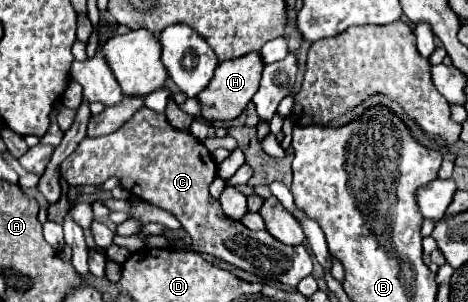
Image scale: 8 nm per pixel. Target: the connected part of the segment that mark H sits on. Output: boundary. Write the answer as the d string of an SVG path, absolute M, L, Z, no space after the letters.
M257 51L247 53L247 57L235 59L235 61L223 61L217 71L215 77L211 79L211 83L207 85L207 89L203 93L199 93L199 101L203 105L201 117L211 119L211 121L227 121L227 119L235 119L251 101L251 97L257 93L257 87L261 83L261 73L265 69L263 57Z

